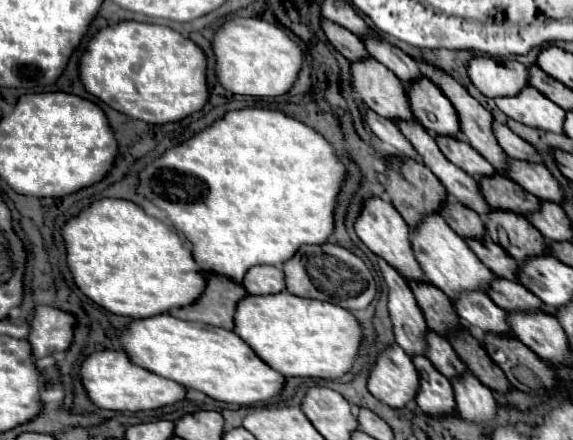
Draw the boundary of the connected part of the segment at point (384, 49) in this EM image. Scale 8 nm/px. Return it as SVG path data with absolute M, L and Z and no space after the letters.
M365 37L363 41L367 41L367 47L371 49L371 55L379 63L389 67L403 83L413 83L413 81L423 77L415 59L409 57L407 53L403 53L401 49L397 49L395 45L387 43L387 41L375 41L375 37Z

